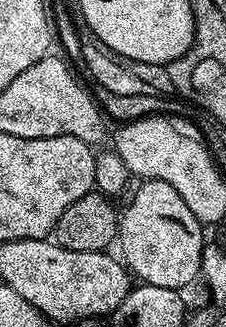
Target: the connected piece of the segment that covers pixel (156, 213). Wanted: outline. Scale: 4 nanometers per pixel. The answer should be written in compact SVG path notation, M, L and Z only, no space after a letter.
M144 180L138 185L140 187L136 189L135 196L128 201L127 208L121 211L118 254L140 284L148 283L174 291L184 289L201 275L204 224L193 217L189 205L181 201L181 193L177 193L173 185L155 180Z

